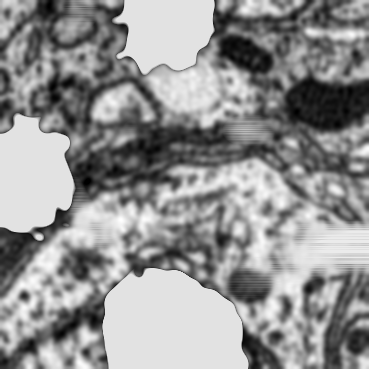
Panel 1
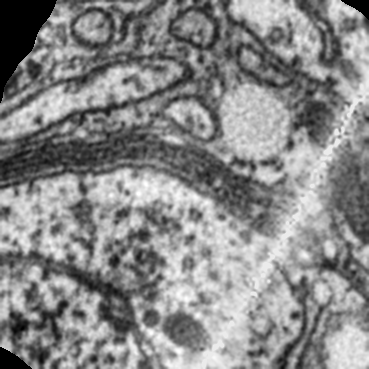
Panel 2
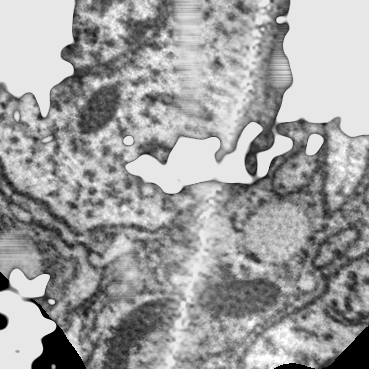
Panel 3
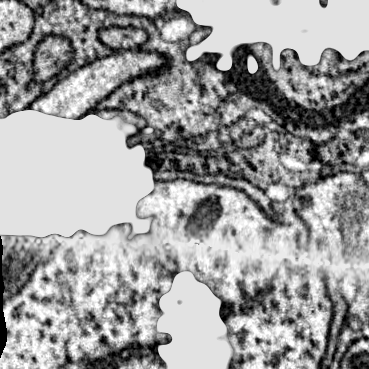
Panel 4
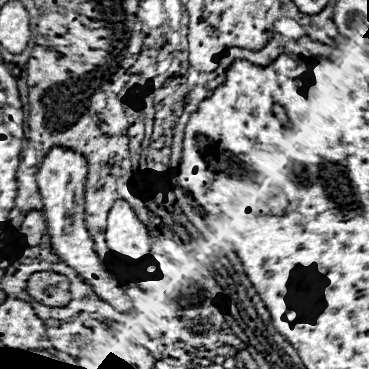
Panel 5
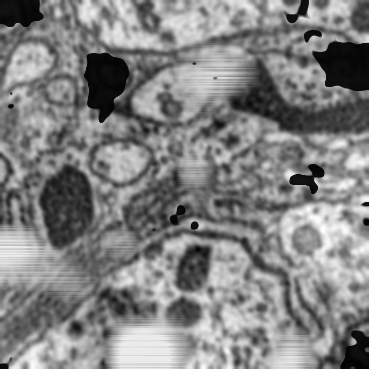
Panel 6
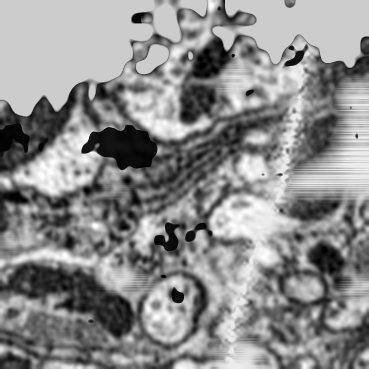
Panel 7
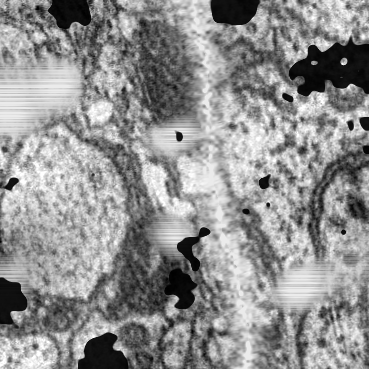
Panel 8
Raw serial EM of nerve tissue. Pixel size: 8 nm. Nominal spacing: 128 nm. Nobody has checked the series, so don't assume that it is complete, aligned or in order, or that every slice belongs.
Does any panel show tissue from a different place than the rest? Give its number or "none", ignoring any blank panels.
8

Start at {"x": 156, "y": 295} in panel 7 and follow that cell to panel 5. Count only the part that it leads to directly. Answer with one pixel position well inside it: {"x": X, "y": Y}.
{"x": 62, "y": 177}

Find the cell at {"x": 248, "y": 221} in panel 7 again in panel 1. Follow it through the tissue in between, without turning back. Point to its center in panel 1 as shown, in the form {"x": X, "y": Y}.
{"x": 123, "y": 103}

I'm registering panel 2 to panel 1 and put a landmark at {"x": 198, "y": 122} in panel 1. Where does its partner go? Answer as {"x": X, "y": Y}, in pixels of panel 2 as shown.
{"x": 239, "y": 163}

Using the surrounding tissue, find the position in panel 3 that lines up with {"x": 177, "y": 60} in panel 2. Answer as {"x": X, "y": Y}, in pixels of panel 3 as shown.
{"x": 358, "y": 173}

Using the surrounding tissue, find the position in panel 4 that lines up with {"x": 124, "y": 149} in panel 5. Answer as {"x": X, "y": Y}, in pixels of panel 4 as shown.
{"x": 193, "y": 134}

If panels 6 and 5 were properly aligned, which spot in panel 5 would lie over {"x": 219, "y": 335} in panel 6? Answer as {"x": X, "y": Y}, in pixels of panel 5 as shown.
{"x": 329, "y": 155}

